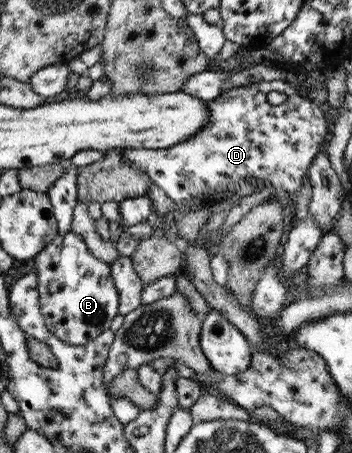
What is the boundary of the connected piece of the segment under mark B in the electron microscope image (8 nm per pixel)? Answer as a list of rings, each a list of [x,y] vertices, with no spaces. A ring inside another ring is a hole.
[[[72,231],[65,235],[58,233],[53,241],[34,257],[32,271],[37,275],[36,289],[44,323],[54,337],[64,343],[80,346],[95,340],[101,333],[110,329],[112,320],[119,314],[119,297],[111,277],[111,266],[89,252],[81,235]]]

